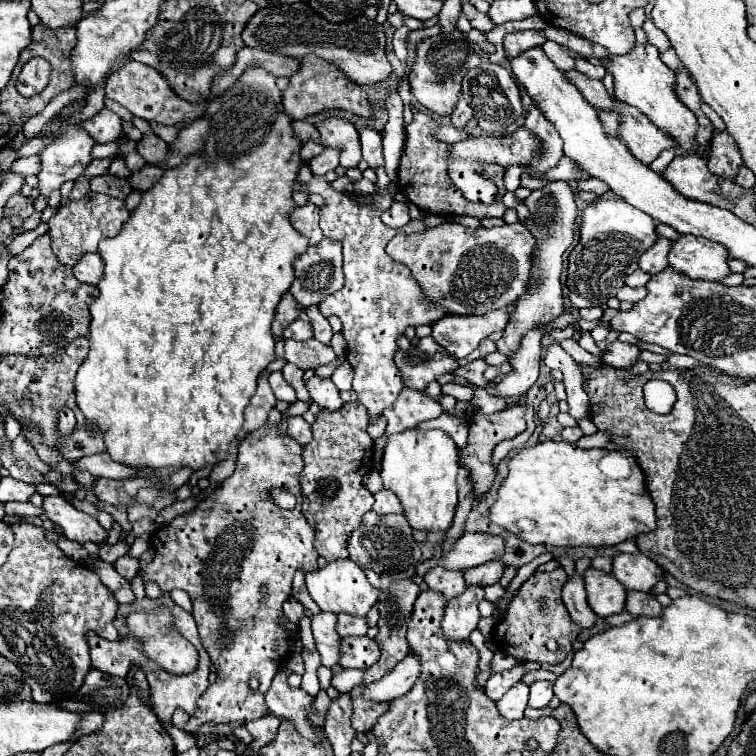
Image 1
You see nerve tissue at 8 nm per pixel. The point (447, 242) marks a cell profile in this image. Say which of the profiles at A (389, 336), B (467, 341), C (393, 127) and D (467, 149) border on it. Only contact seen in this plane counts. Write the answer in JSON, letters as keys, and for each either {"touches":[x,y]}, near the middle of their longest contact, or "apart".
{"A":{"touches":[413,276]},"B":{"touches":[478,314]},"C":"apart","D":"apart"}

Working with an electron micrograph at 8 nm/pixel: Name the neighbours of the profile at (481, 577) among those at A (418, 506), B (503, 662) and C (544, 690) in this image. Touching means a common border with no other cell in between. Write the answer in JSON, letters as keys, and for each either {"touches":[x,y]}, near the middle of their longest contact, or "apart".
{"A":"apart","B":"apart","C":"apart"}

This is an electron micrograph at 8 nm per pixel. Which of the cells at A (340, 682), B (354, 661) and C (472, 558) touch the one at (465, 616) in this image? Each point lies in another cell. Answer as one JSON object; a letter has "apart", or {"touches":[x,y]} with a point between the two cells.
{"A":"apart","B":"apart","C":"apart"}

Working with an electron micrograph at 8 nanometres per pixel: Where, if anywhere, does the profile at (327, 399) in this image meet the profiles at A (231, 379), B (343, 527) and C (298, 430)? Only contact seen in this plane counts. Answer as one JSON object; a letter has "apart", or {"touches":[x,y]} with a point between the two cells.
{"A":"apart","B":{"touches":[333,410]},"C":"apart"}

